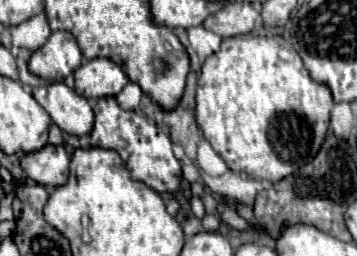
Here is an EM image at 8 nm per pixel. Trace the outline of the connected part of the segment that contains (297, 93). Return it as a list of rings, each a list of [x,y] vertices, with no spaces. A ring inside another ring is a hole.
[[[281,36],[225,38],[221,50],[209,56],[203,64],[195,102],[195,120],[202,140],[207,140],[227,162],[229,167],[226,172],[233,170],[255,178],[261,182],[263,190],[272,188],[275,184],[272,182],[279,182],[291,172],[297,172],[303,164],[309,164],[317,156],[329,128],[329,112],[335,104],[331,90],[309,76],[301,56]]]

